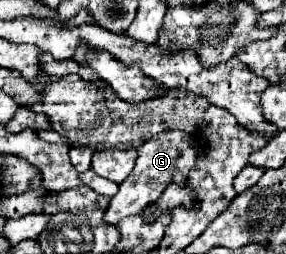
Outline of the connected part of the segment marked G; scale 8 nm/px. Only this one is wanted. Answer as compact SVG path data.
M162 131L148 139L144 145L138 147L138 159L132 173L124 179L118 193L110 199L110 205L106 209L104 221L110 225L116 225L120 219L130 215L140 215L148 205L152 205L162 191L170 185L184 185L188 171L194 167L194 161L198 157L198 145L190 141L190 135L184 131Z

